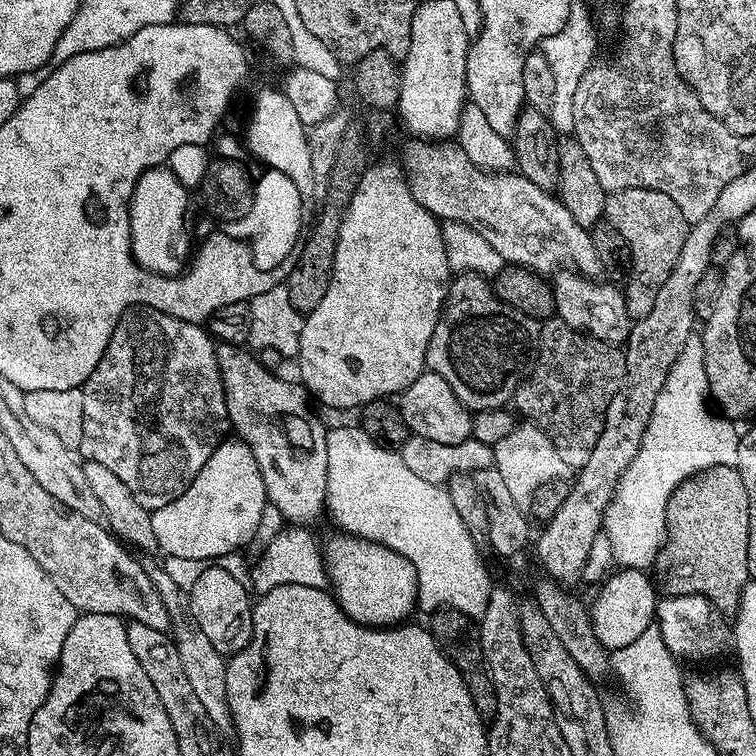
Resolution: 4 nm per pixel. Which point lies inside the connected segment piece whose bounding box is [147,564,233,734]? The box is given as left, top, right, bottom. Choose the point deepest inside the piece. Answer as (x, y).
(204, 666)

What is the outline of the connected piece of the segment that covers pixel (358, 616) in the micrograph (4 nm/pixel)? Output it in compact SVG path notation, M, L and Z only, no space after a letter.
M336 534L332 544L323 545L322 563L328 569L328 584L336 597L336 603L349 618L368 628L387 628L407 621L413 611L417 611L416 603L416 571L406 558L394 550L381 544L361 540L355 534Z

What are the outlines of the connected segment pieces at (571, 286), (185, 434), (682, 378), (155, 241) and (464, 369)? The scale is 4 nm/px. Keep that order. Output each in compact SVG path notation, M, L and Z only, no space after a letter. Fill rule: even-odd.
M575 270L561 271L555 280L555 315L566 327L575 332L583 332L585 336L591 336L593 340L599 340L601 344L609 346L620 346L627 341L634 321L624 305L623 291L617 285L611 282L591 284L587 275ZM596 308L604 308L604 318L590 318Z
M133 306L125 310L110 334L110 342L106 346L94 374L90 374L90 378L82 386L84 390L82 430L84 433L78 449L79 455L85 461L93 460L102 466L106 466L106 470L110 470L118 478L122 478L124 485L136 495L138 506L149 510L166 506L166 502L174 502L174 498L178 498L178 494L182 494L182 490L186 490L186 486L190 486L190 482L194 482L198 470L202 470L202 466L206 466L206 458L210 458L210 454L214 454L216 447L225 440L230 432L224 383L216 357L216 344L213 337L201 325L200 329L196 324L199 323L185 317L174 318L162 310L147 306Z
M693 334L690 338L686 338L686 346L682 346L682 354L678 354L674 366L670 366L670 374L666 374L662 394L658 394L654 402L654 410L650 414L650 422L644 431L642 444L638 446L638 452L634 454L630 466L626 466L626 470L621 474L616 493L612 495L608 509L604 512L602 536L612 552L613 561L621 569L648 570L655 565L656 555L660 553L660 548L664 544L666 502L670 502L670 494L674 494L674 490L682 481L719 464L735 465L738 458L741 433L736 432L737 425L727 416L714 411L710 403L708 379L703 362L703 335Z
M177 161L167 165L164 172L150 172L142 178L132 204L132 244L144 262L144 268L138 266L140 276L148 276L148 280L174 280L176 268L192 266L188 256L192 252L188 246L190 236L184 230L184 202L190 202L190 178L180 172Z
M465 272L449 283L444 308L434 326L434 334L430 334L430 346L426 350L424 363L427 371L446 378L450 390L454 390L456 397L472 412L503 408L515 397L517 388L536 364L540 330L541 325L535 319L500 300L485 277L477 276L475 272Z

